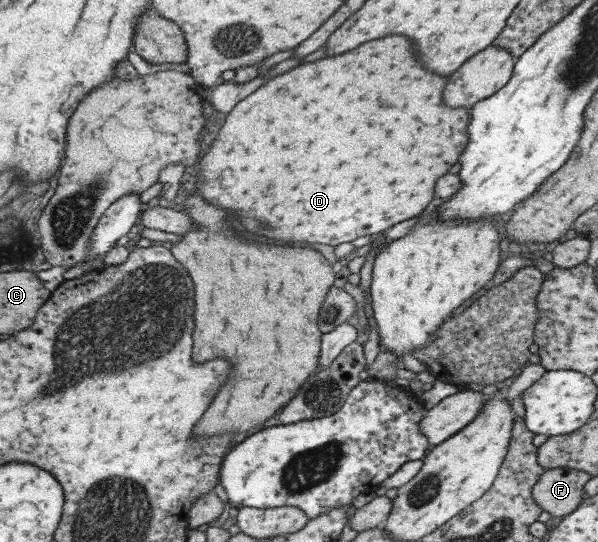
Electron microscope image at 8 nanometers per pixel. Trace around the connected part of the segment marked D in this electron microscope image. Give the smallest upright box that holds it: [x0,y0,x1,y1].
[198,37,471,245]

